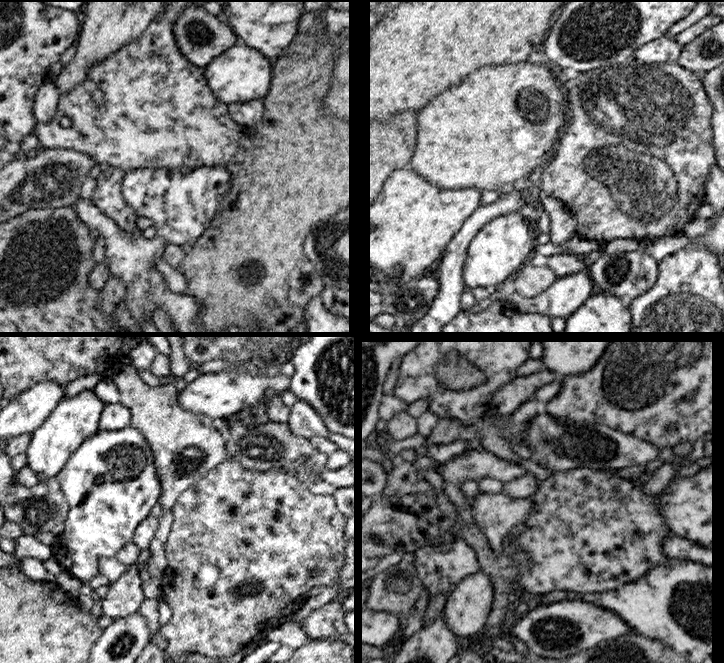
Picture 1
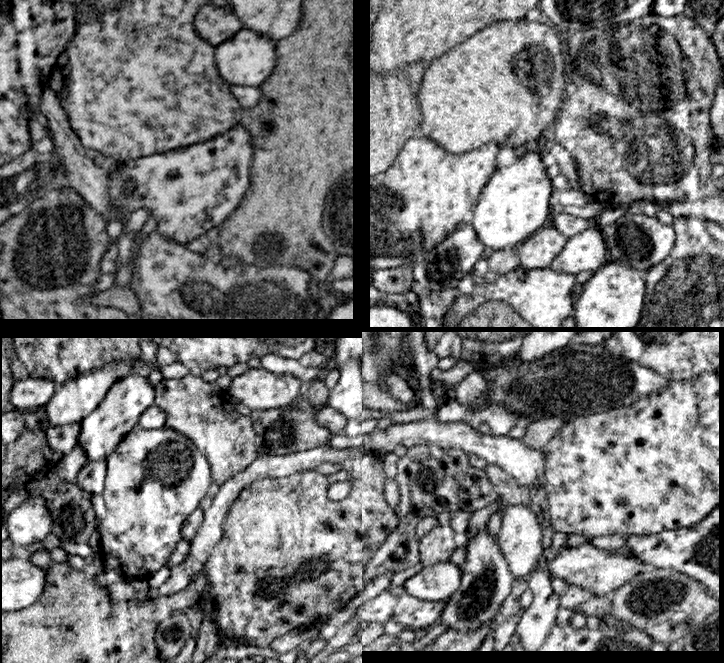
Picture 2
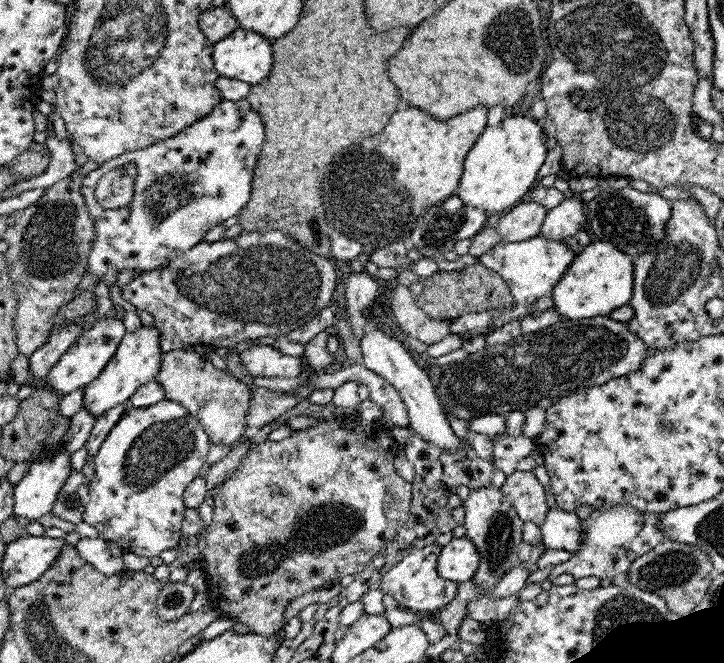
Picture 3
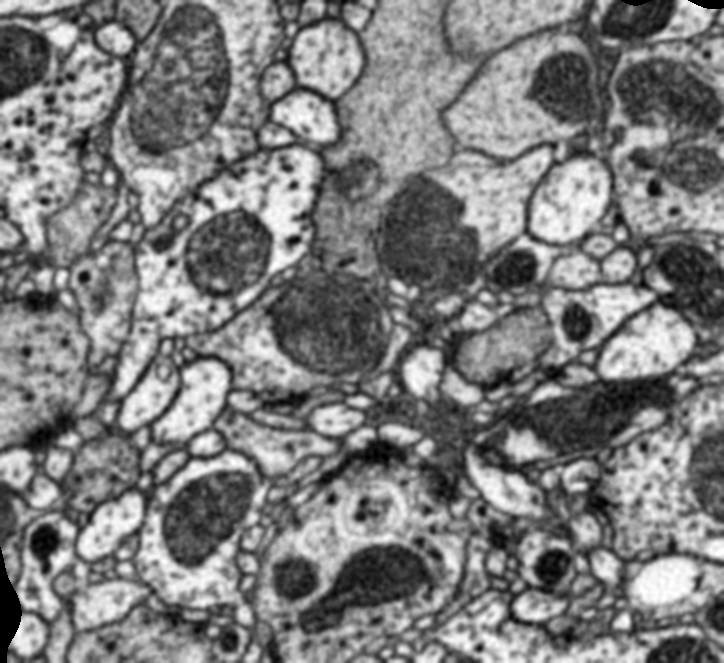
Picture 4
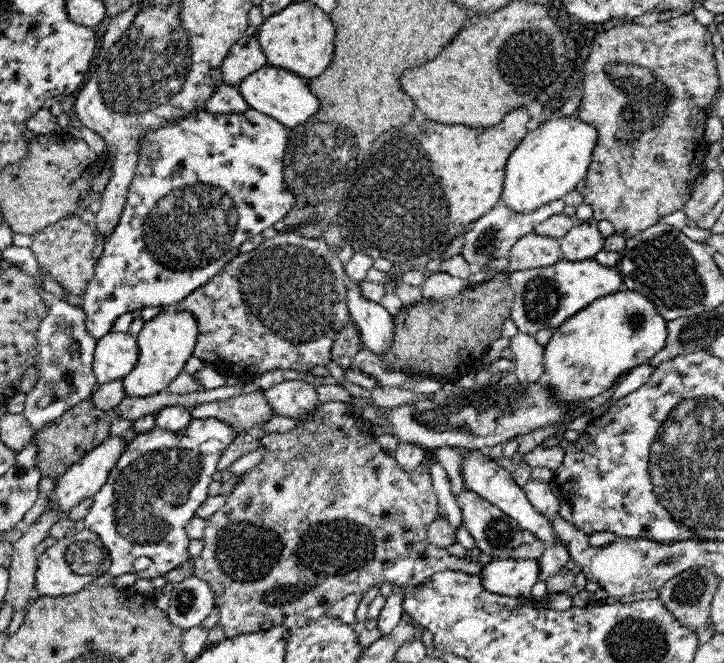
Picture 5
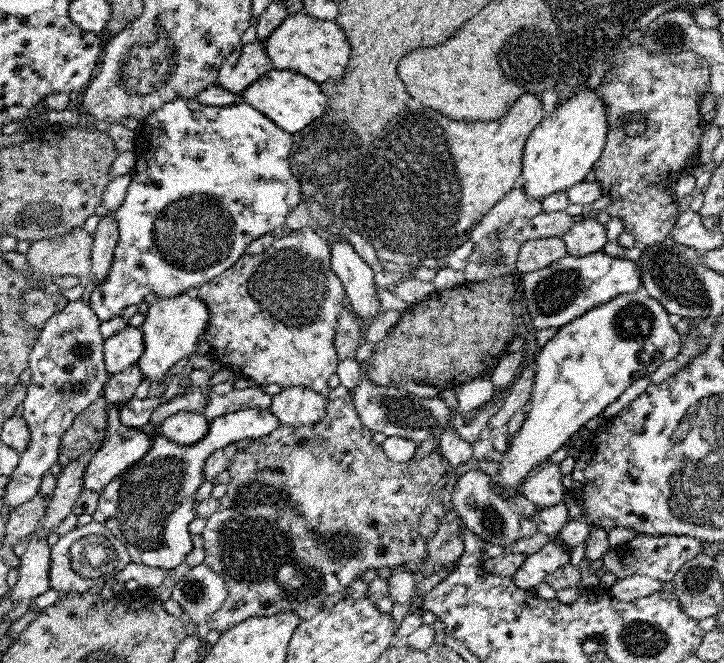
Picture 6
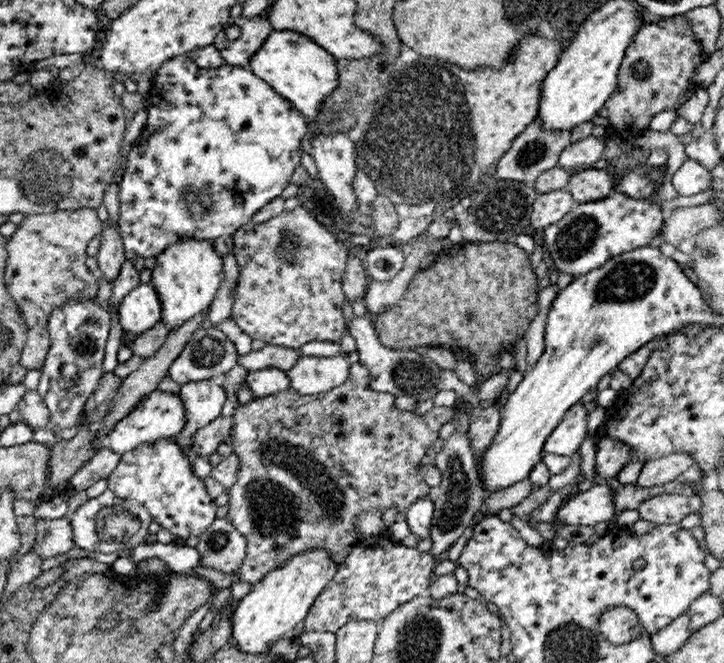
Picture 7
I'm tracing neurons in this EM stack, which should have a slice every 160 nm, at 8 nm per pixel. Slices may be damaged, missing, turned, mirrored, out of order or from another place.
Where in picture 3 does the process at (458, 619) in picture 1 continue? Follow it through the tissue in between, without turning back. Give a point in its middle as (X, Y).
(526, 493)

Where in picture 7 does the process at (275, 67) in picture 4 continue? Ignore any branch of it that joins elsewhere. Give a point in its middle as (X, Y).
(255, 33)

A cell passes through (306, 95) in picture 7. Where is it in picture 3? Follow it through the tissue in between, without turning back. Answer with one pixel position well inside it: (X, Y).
(246, 57)

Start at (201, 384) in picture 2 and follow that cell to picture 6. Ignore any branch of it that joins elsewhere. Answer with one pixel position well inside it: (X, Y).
(240, 400)

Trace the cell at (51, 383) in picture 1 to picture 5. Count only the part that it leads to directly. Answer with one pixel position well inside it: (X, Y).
(116, 355)

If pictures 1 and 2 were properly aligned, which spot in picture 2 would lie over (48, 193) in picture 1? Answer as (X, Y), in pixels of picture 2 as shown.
(59, 182)

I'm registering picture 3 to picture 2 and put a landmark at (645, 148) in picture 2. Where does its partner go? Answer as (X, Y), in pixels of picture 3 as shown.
(622, 119)

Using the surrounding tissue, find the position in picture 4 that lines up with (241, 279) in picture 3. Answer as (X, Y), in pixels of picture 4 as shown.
(294, 329)

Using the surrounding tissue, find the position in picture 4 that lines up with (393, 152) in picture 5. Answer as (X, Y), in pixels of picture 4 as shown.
(431, 176)

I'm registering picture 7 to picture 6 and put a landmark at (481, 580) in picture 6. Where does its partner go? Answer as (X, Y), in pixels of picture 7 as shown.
(495, 536)

